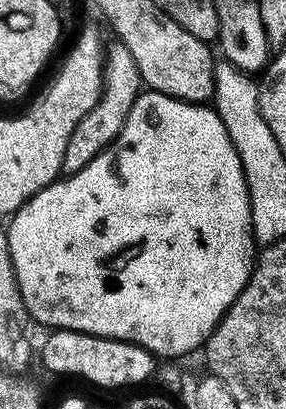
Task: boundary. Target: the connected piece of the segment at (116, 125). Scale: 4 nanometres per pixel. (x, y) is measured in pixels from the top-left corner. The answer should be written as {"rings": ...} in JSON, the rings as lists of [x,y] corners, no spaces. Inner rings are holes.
{"rings":[[[113,42],[113,45],[106,47],[103,52],[103,67],[101,69],[101,97],[83,118],[79,118],[79,126],[71,130],[71,138],[67,138],[67,150],[63,150],[63,162],[61,163],[61,176],[74,176],[79,174],[107,146],[113,144],[113,139],[123,130],[123,122],[127,122],[127,114],[131,114],[131,106],[141,95],[143,85],[139,66],[135,66],[135,58],[127,51],[127,46],[120,42]]]}

